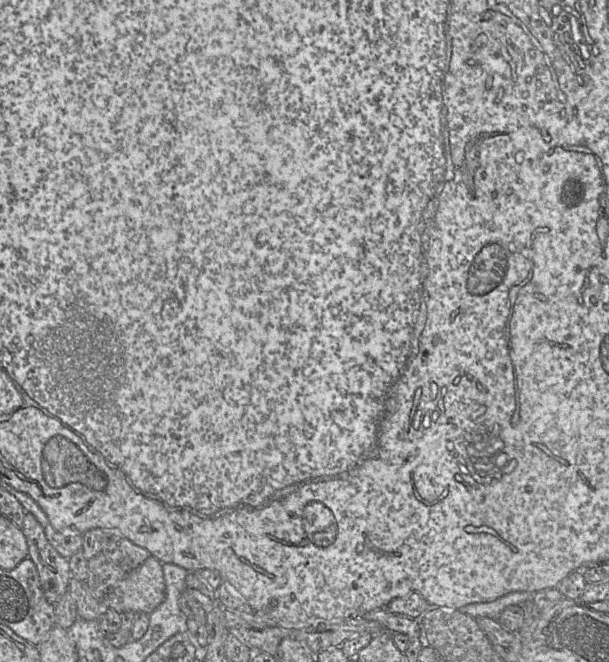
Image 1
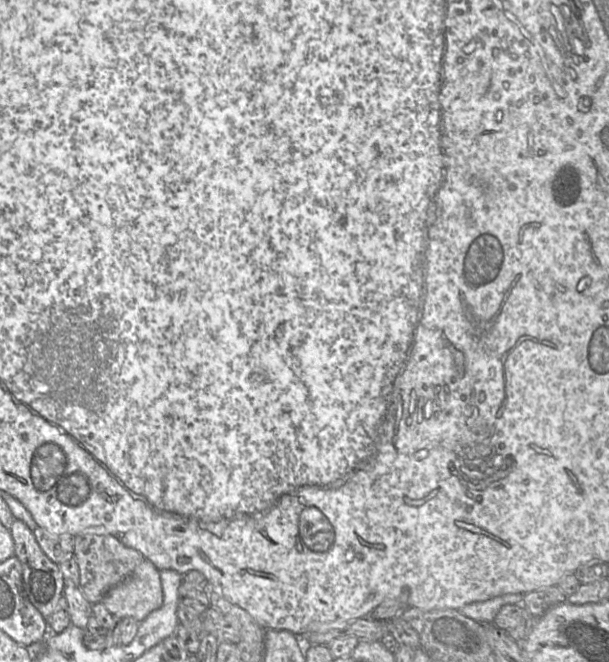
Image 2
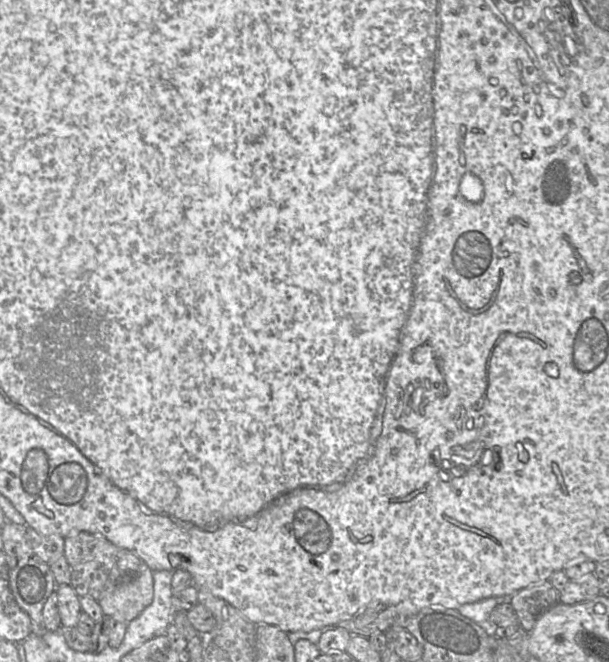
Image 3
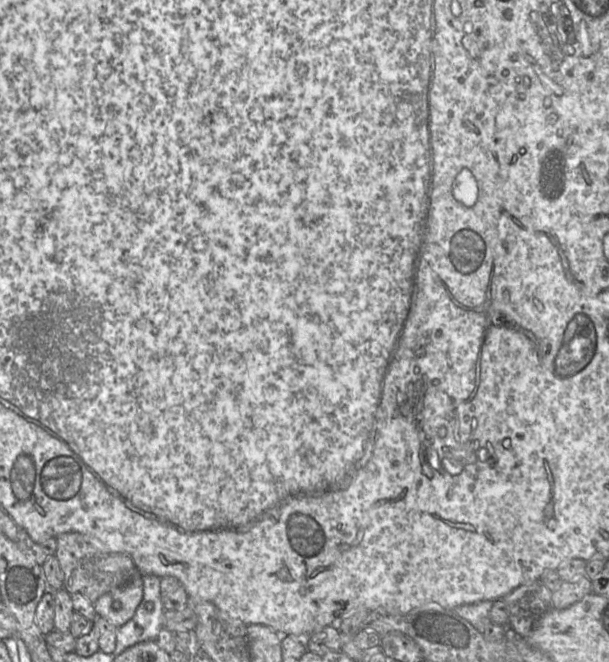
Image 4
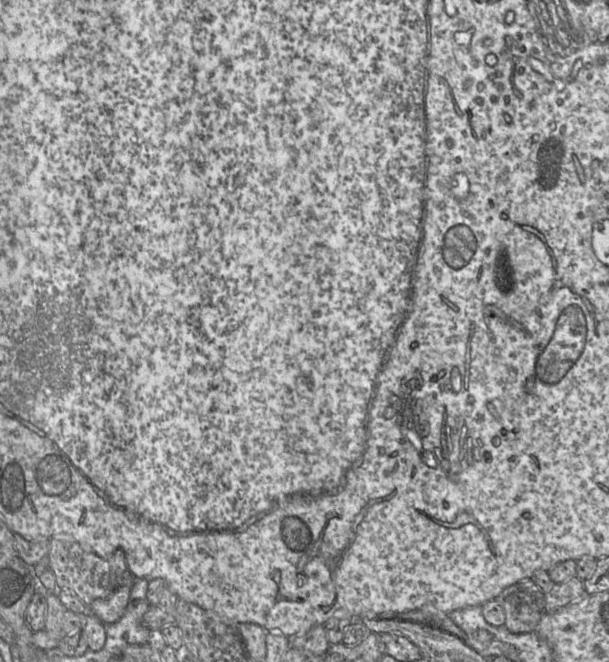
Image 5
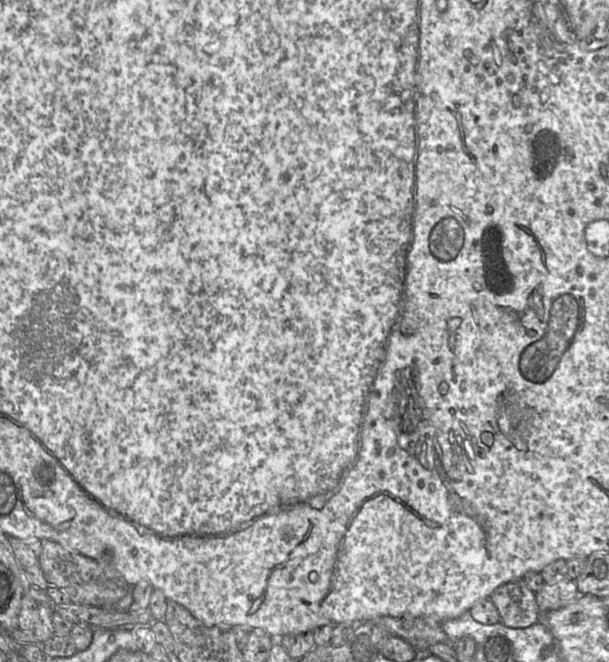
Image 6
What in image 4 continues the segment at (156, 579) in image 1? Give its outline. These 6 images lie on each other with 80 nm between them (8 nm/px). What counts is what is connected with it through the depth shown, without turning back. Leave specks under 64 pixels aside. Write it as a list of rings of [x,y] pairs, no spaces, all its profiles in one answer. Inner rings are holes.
[[[139,574],[126,585],[117,588],[94,602],[99,618],[119,628],[128,622],[143,601],[143,575]]]

